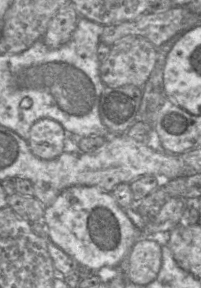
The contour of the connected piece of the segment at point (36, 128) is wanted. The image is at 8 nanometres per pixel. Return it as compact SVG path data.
M41 118L34 122L27 139L31 152L38 158L50 160L65 150L66 131L51 118Z

